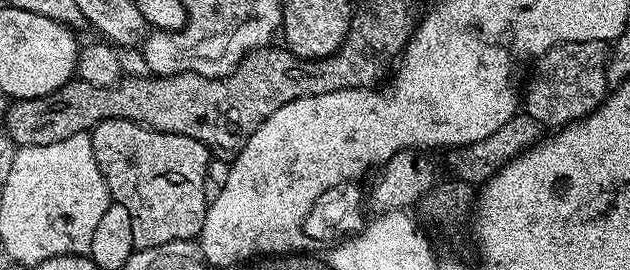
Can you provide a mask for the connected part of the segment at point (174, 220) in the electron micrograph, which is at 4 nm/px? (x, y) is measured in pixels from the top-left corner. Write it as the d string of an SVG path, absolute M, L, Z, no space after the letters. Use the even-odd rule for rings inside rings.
M105 120L95 126L89 135L100 173L110 188L111 201L124 206L134 221L135 249L164 246L164 242L193 240L197 237L204 226L208 207L206 171L212 165L210 149L196 142L196 138L155 132L131 120Z

